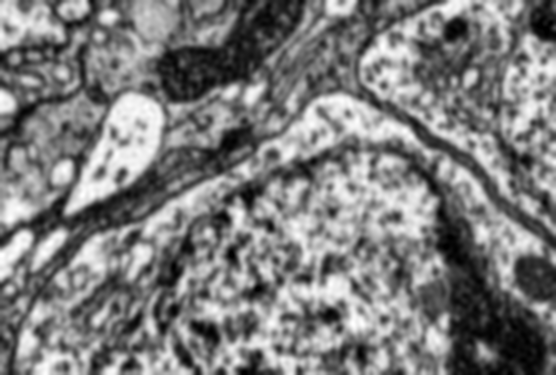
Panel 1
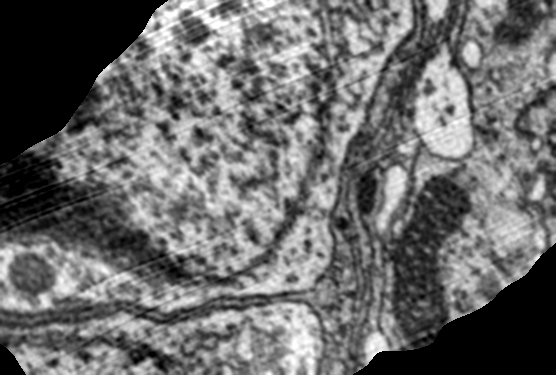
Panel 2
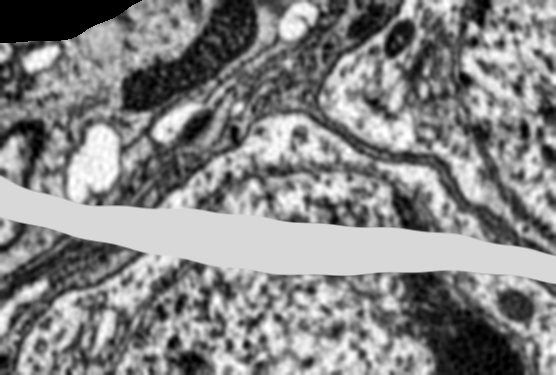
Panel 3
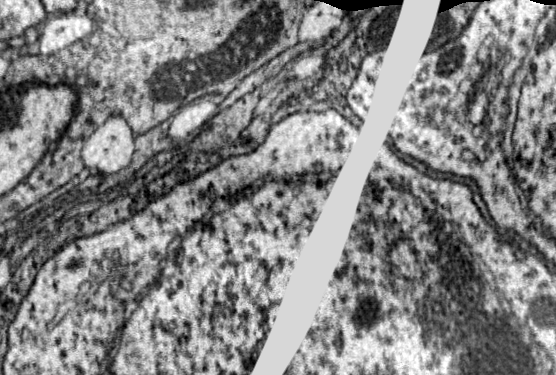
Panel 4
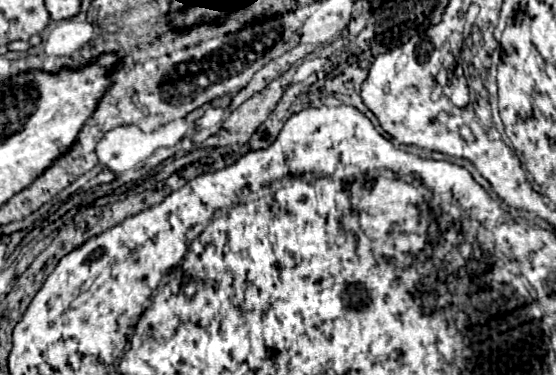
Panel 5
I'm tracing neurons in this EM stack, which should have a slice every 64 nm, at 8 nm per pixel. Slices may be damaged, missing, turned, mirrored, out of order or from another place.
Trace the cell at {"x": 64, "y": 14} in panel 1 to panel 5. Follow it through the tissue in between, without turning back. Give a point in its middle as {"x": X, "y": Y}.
{"x": 63, "y": 5}

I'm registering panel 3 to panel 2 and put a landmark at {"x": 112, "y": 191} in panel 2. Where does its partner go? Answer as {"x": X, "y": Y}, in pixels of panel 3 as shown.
{"x": 404, "y": 325}

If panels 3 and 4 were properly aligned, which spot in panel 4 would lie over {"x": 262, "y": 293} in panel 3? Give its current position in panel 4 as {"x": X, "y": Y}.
{"x": 280, "y": 246}

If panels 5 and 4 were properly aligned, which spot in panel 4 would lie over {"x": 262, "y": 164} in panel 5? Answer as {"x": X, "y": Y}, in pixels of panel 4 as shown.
{"x": 242, "y": 171}

